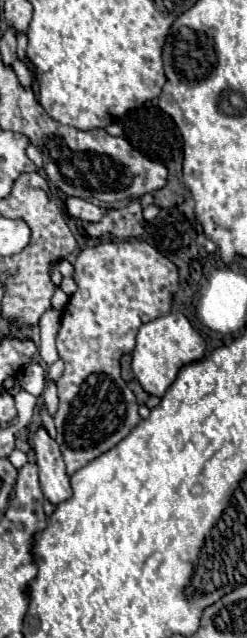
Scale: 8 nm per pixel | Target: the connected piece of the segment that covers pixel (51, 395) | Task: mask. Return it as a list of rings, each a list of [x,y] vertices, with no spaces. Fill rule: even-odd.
[[[47,381],[47,389],[45,389],[43,397],[45,397],[45,405],[47,405],[47,411],[49,411],[49,415],[51,415],[51,417],[55,417],[59,401],[57,401],[57,389],[55,389],[55,385],[53,385],[51,381]]]

